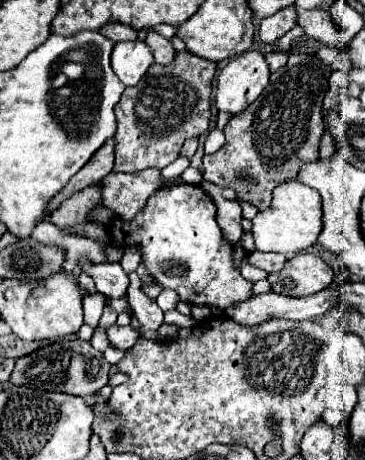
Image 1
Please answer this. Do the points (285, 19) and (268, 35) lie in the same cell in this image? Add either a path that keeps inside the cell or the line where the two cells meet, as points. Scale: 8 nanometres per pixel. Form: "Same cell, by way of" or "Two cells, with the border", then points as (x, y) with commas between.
Same cell, by way of (273, 23)

